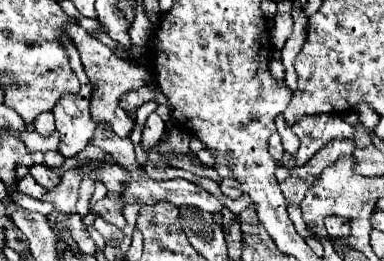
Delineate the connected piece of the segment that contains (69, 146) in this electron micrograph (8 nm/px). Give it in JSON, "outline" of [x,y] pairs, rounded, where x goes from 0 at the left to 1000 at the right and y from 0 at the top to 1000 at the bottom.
{"outline":[[[172,146],[167,176],[182,199],[182,245],[214,314],[214,345],[203,360],[161,368],[161,383],[151,383],[135,429],[146,444],[146,490],[156,506],[151,582],[167,605],[193,605],[208,575],[229,559],[229,536],[245,521],[250,467],[234,444],[234,368],[240,368],[234,307],[214,261],[214,238],[203,230],[193,169]]]}

